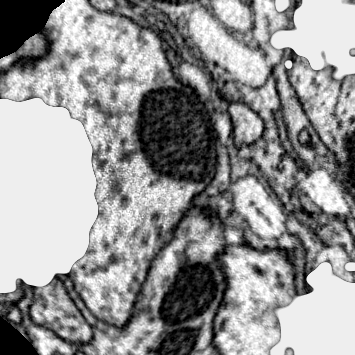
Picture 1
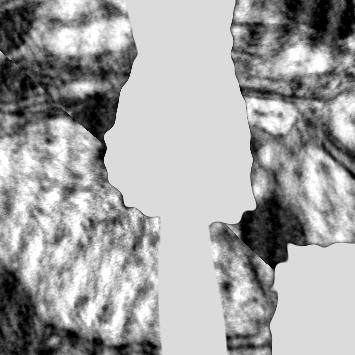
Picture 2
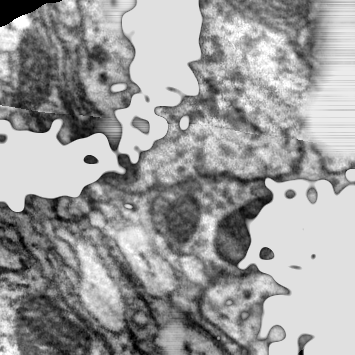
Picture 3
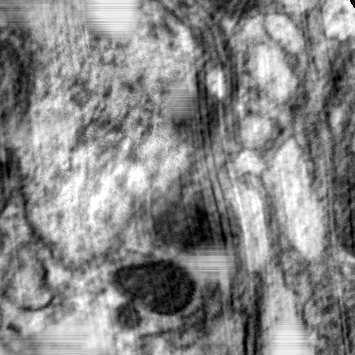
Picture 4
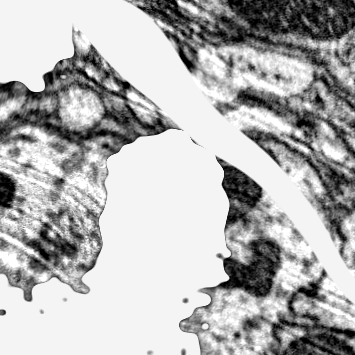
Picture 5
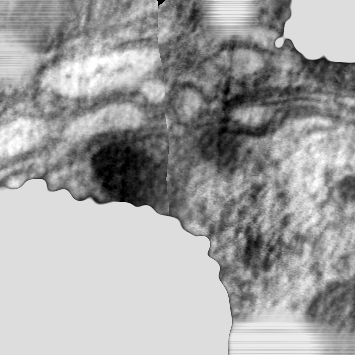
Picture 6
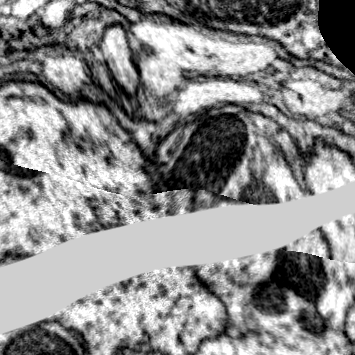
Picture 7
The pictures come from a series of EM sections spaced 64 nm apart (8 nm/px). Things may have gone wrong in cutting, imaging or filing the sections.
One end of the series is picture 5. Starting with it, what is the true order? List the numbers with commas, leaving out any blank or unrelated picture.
5, 7, 6, 4, 3, 2, 1

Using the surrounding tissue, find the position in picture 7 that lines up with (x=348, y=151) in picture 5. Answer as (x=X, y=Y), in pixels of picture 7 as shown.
(x=314, y=108)

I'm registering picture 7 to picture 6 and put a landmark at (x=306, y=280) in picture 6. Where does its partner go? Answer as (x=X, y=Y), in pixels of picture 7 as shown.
(x=84, y=307)

